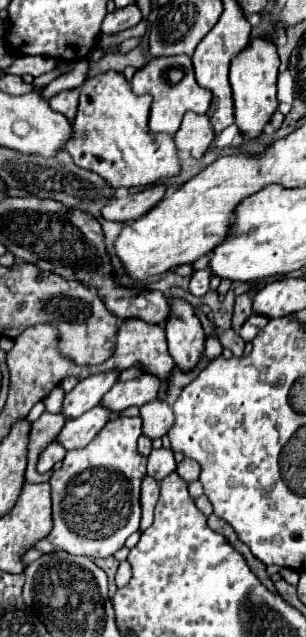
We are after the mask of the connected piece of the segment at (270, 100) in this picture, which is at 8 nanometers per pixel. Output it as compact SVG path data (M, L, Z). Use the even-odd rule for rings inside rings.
M264 38L252 40L250 46L246 46L230 66L230 84L234 94L234 120L240 130L240 134L248 138L258 138L264 130L264 126L270 122L272 114L278 110L276 100L276 78L278 78L278 52L276 46Z

